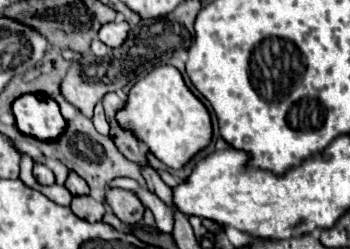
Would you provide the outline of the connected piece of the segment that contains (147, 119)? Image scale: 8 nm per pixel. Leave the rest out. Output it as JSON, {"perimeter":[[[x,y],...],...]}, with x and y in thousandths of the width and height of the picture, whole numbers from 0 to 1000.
{"perimeter":[[[451,265],[400,313],[366,369],[360,418],[331,450],[331,490],[371,522],[480,675],[520,675],[606,562],[606,490],[583,418],[537,361],[497,265]]]}

